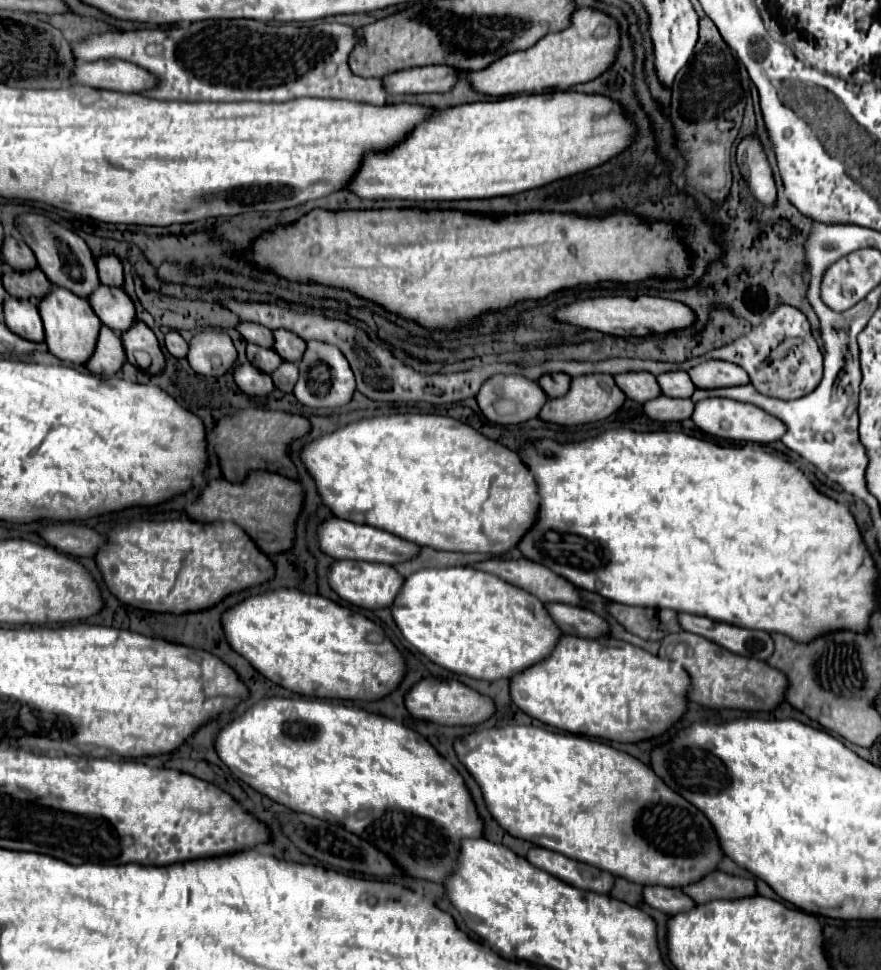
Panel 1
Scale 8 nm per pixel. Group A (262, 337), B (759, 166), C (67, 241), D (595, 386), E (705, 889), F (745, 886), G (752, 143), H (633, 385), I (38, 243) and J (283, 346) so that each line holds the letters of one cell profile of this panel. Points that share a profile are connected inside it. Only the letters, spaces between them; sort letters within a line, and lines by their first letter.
A
B G
C I
D
E F
H
J

